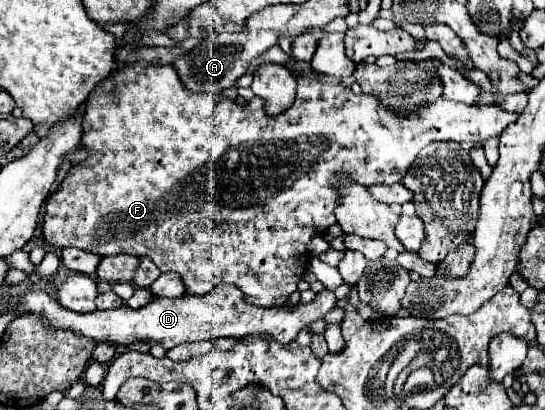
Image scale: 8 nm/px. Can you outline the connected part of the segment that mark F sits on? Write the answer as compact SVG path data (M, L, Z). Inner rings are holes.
M135 61L133 65L125 65L121 71L115 71L115 75L103 79L97 89L91 91L87 103L85 103L85 115L83 115L83 135L81 135L81 147L89 151L89 157L81 163L73 163L71 171L67 173L65 181L61 183L59 191L53 193L47 201L49 213L45 217L43 225L43 237L45 241L55 247L77 247L89 253L97 253L101 257L107 255L119 255L129 253L137 257L149 257L161 271L175 271L181 275L187 293L191 295L203 295L211 291L219 283L233 283L241 287L245 293L245 299L257 307L281 307L289 301L289 295L297 289L297 283L301 281L303 273L307 271L309 255L307 255L307 243L317 235L327 231L335 221L335 205L337 205L337 191L333 187L333 175L347 173L349 181L355 181L363 187L369 185L393 185L399 183L413 163L413 159L419 155L419 151L429 145L431 141L485 141L489 137L499 137L509 123L517 121L517 113L509 113L497 105L491 107L477 107L477 105L465 105L465 103L453 103L443 97L439 97L433 103L415 107L413 111L395 111L381 103L379 97L359 93L355 95L349 87L337 85L337 83L322 83L309 76L298 78L297 95L293 107L285 111L285 115L277 115L277 119L269 119L265 111L261 111L261 101L251 99L249 105L233 103L233 99L225 95L193 95L191 91L185 91L181 81L177 79L177 73L171 65L147 65L145 61Z

